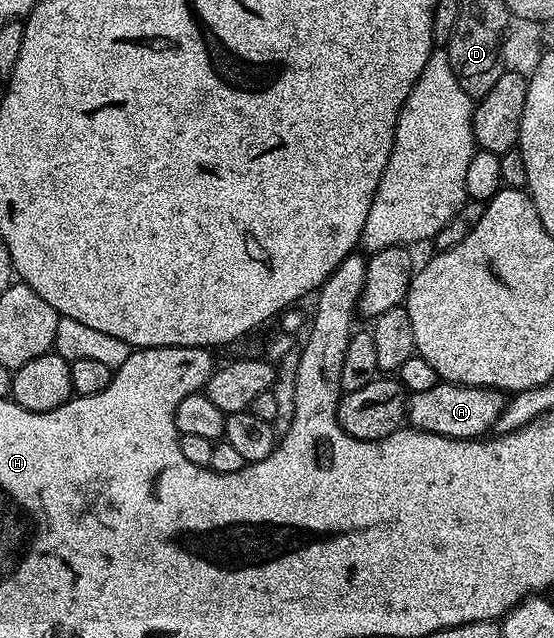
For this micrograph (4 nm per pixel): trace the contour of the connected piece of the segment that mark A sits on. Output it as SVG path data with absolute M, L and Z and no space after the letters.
M438 381L435 389L408 396L407 423L414 431L435 433L448 439L476 439L494 428L506 400L506 396L493 387L464 387Z

